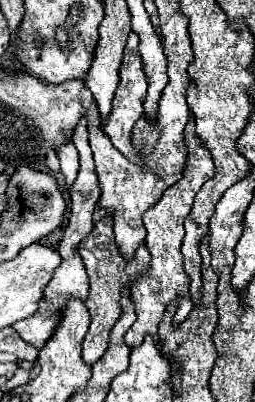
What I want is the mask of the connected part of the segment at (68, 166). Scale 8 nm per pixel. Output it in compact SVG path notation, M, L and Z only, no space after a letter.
M65 139L63 145L59 145L57 149L57 159L61 163L61 173L65 175L66 187L70 189L73 181L77 177L77 165L79 165L79 159L77 159L77 149L73 147L73 141L71 139Z

